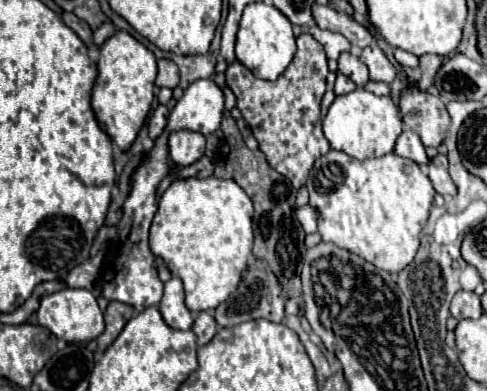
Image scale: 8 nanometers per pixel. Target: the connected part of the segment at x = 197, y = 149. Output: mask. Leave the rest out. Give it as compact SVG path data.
M179 131L169 137L169 157L177 167L187 167L199 161L205 153L205 137L201 133Z

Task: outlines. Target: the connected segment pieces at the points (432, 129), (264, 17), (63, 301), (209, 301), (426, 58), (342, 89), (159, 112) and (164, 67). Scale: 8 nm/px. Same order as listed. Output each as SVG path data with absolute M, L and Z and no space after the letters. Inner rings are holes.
M407 87L401 91L399 109L405 125L421 137L425 147L439 147L447 133L449 113L437 95Z
M249 3L243 11L241 23L239 23L239 33L237 33L237 45L235 45L235 55L237 61L241 61L247 69L253 71L255 77L275 81L291 63L295 55L295 35L289 19L273 5L269 3Z
M61 289L57 293L43 297L41 307L37 311L37 319L39 319L39 325L43 325L51 333L55 333L57 339L63 339L69 343L91 341L91 339L99 337L105 329L103 313L97 305L95 295L89 289Z
M193 177L187 181L175 181L161 195L159 209L151 223L149 245L151 245L151 251L167 263L169 271L183 281L187 309L213 311L237 289L253 249L251 217L253 217L253 203L249 195L231 179L217 179L217 177L195 179Z
M425 54L419 57L419 67L422 70L422 78L427 83L434 83L434 77L443 63L443 58L434 54Z
M337 73L335 95L345 95L345 93L351 93L351 91L355 91L355 89L357 89L357 85L355 85L351 79L347 79L347 77L343 77L341 73Z
M159 105L159 107L153 111L153 115L149 117L147 131L149 131L149 137L151 137L151 139L159 137L159 133L163 131L163 125L167 123L167 113L169 113L169 109L167 109L165 105Z
M159 59L157 67L159 67L159 73L157 73L155 85L157 87L169 87L169 89L177 87L177 83L179 83L179 69L177 69L177 65L171 59Z

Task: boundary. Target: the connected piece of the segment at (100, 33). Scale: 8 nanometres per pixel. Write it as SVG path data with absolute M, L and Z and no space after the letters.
M109 21L101 23L101 27L95 29L95 33L93 33L93 41L95 41L95 45L101 45L113 31L115 31L115 27L113 27Z

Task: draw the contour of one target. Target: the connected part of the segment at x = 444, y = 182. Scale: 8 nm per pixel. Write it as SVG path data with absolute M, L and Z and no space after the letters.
M437 155L431 159L429 163L429 179L435 187L437 193L441 193L443 197L453 197L457 193L457 187L453 183L453 179L449 177L449 163L445 155Z

